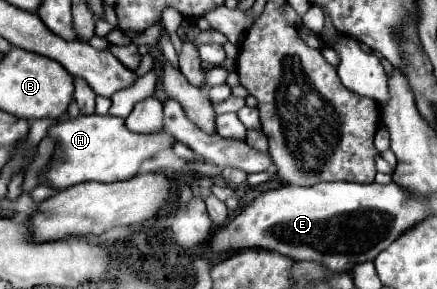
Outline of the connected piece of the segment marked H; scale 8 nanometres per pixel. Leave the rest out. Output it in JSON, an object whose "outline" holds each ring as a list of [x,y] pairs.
{"outline":[[[78,115],[76,119],[66,119],[54,127],[50,127],[48,131],[50,137],[58,139],[58,163],[46,173],[46,183],[56,187],[56,189],[66,189],[72,187],[76,183],[86,183],[86,181],[124,181],[134,177],[140,171],[140,165],[148,159],[152,159],[158,151],[162,149],[170,149],[176,139],[168,133],[168,131],[158,131],[152,135],[136,135],[132,131],[126,129],[124,119],[120,117],[112,117],[112,115]]]}

